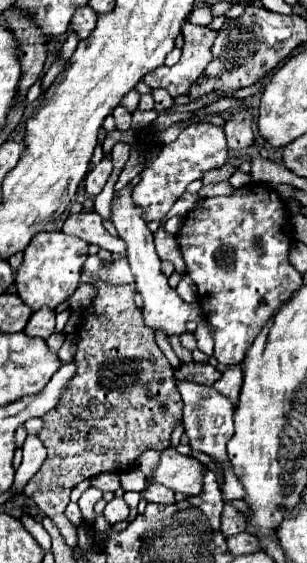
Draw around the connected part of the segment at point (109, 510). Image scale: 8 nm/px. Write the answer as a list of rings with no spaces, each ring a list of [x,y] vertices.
[[[114,498],[114,500],[110,500],[108,504],[106,504],[106,508],[104,508],[104,516],[106,516],[106,520],[110,522],[110,524],[116,524],[116,522],[122,522],[122,520],[126,520],[128,518],[128,504],[124,502],[124,498]]]

